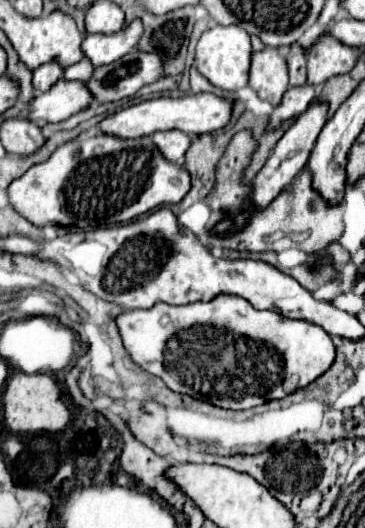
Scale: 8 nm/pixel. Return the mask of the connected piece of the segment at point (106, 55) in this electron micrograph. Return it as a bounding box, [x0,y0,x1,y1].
[82,21,142,67]

